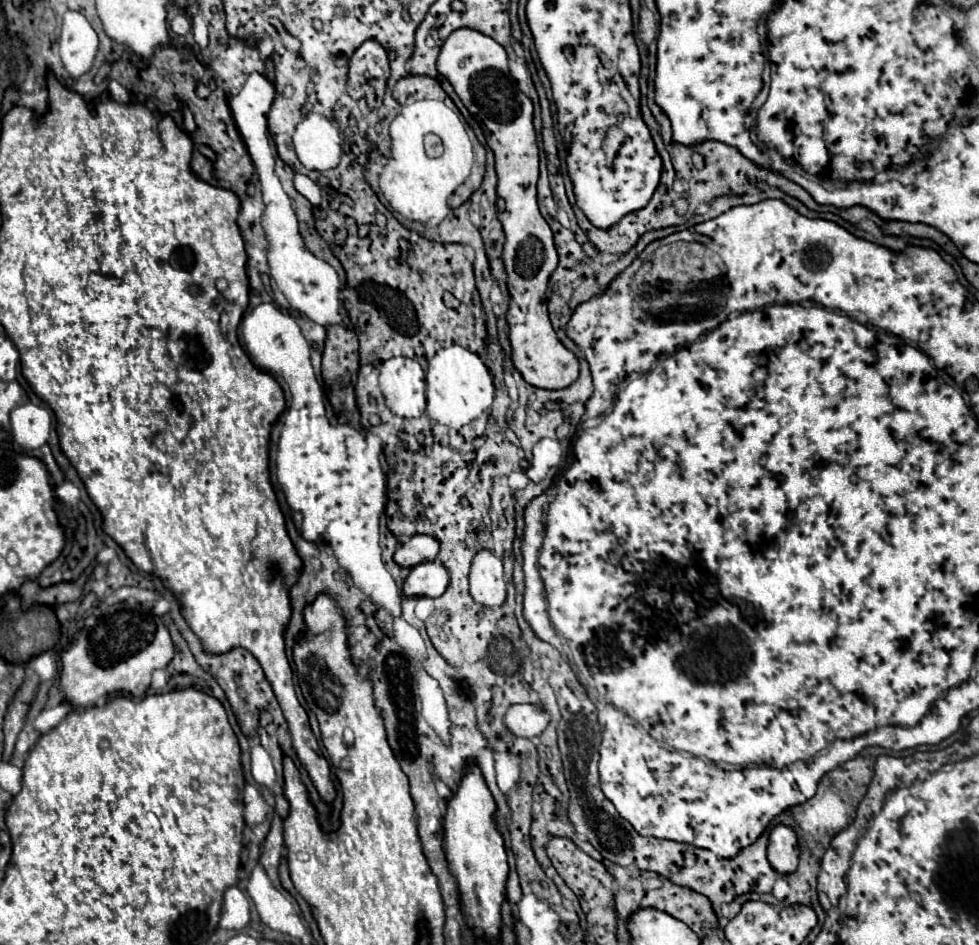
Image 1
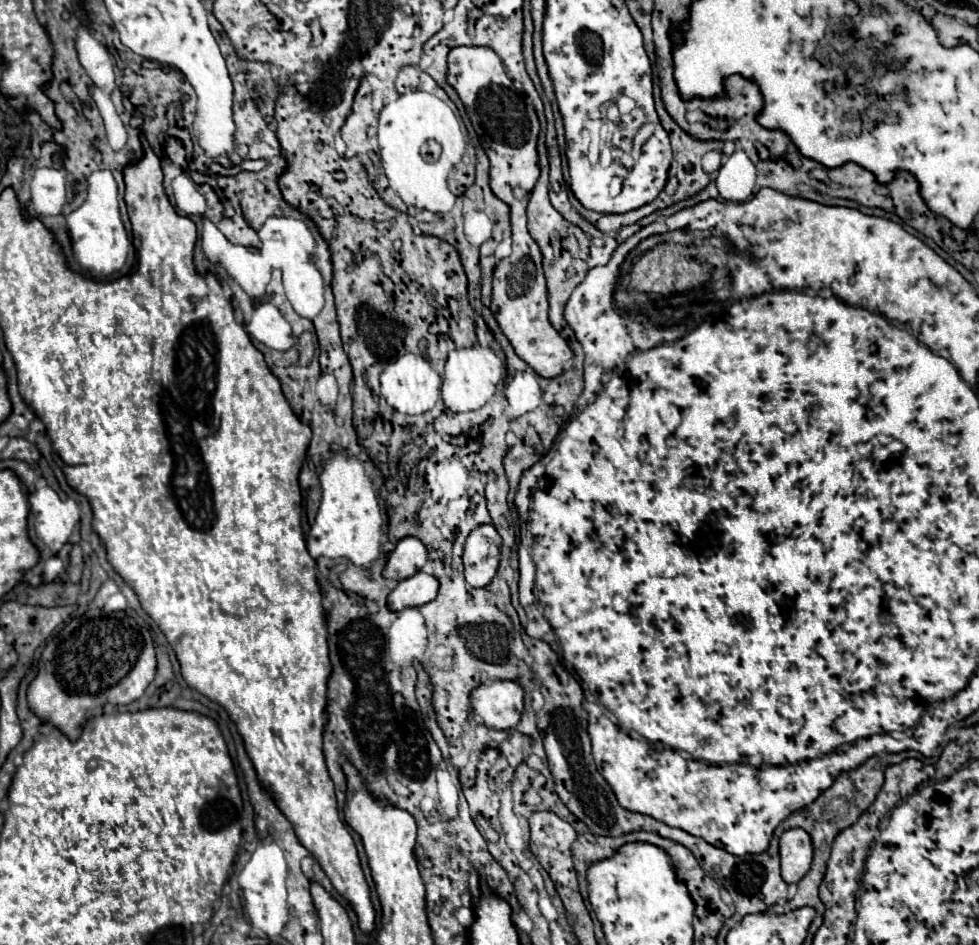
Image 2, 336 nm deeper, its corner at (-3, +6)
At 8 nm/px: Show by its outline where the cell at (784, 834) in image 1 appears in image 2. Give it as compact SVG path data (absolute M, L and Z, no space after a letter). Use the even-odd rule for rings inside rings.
M788 829L780 837L782 879L798 883L812 865L812 841L804 829Z

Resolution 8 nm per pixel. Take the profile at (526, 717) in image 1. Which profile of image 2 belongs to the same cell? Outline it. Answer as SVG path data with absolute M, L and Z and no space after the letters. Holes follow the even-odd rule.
M492 681L472 689L474 717L492 729L512 729L524 711L524 691L516 681Z

